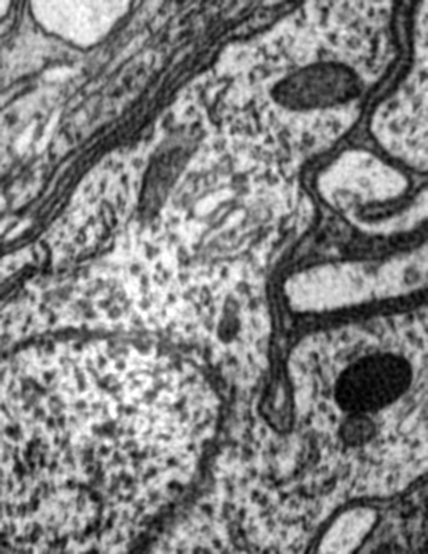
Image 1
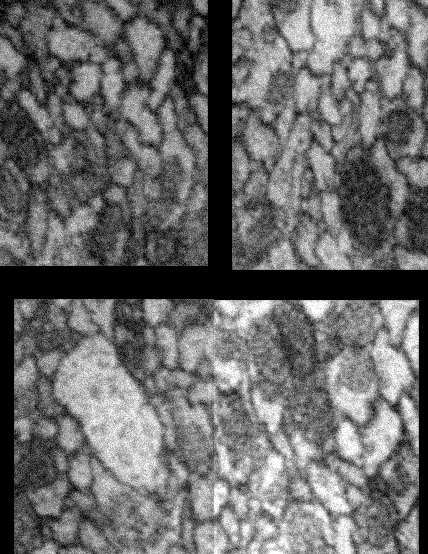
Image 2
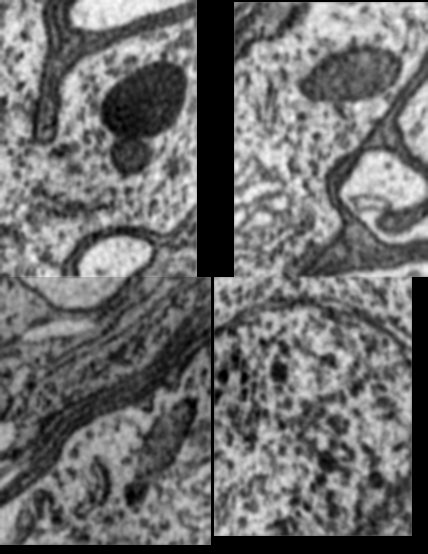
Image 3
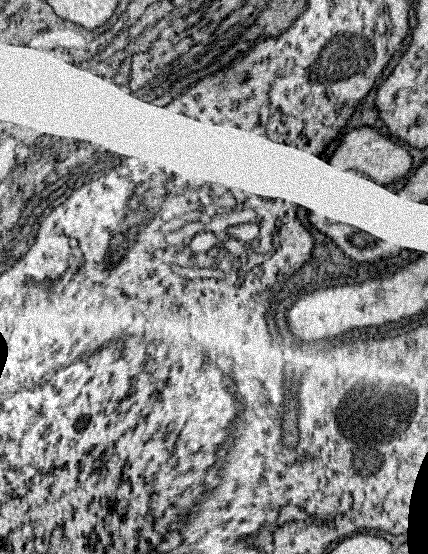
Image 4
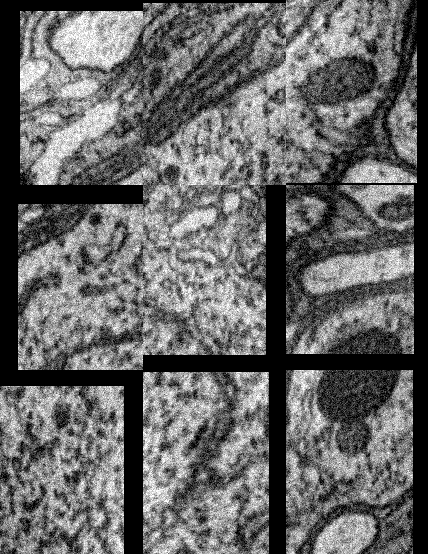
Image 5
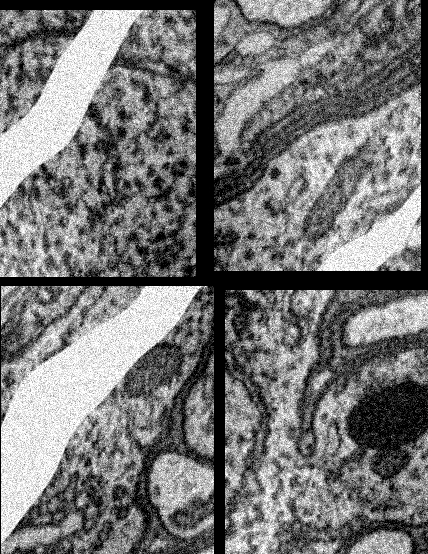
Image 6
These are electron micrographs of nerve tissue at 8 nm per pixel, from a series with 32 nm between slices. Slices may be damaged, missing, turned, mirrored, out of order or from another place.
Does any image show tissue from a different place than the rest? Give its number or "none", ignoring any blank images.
2

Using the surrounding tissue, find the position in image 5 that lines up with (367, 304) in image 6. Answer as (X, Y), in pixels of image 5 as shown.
(340, 254)

